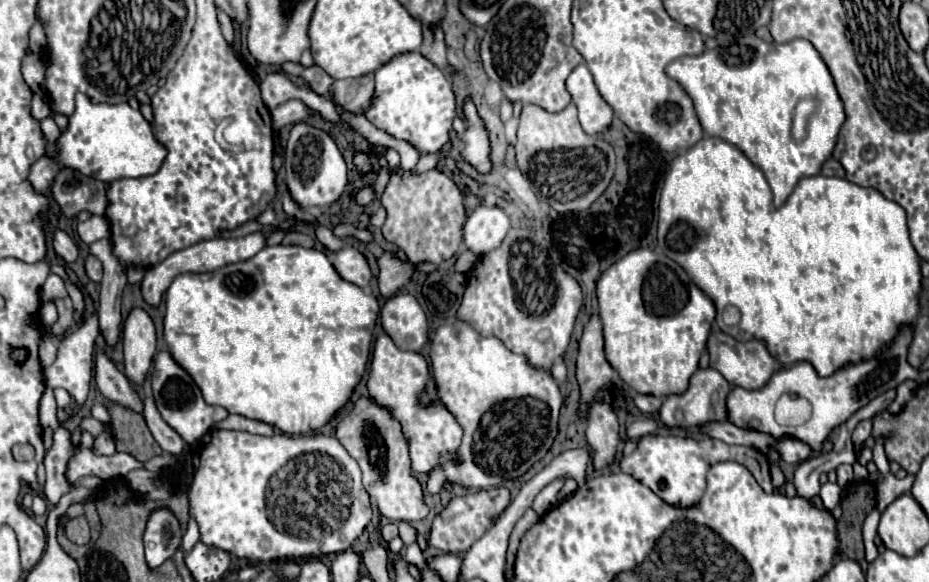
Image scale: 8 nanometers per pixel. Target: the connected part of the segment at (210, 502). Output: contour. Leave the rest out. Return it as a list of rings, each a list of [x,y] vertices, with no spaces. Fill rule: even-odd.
[[[209,430],[193,446],[193,484],[189,492],[191,516],[195,516],[201,540],[251,562],[303,558],[345,552],[371,522],[369,494],[361,482],[361,468],[335,436],[309,434],[269,438],[249,432]]]

